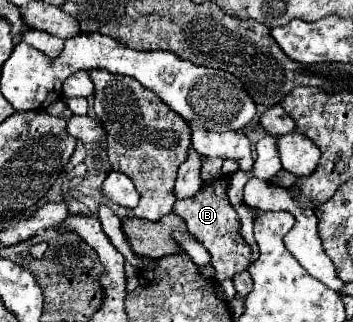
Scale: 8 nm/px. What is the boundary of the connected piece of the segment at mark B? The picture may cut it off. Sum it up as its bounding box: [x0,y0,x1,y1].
[174,179,250,281]

